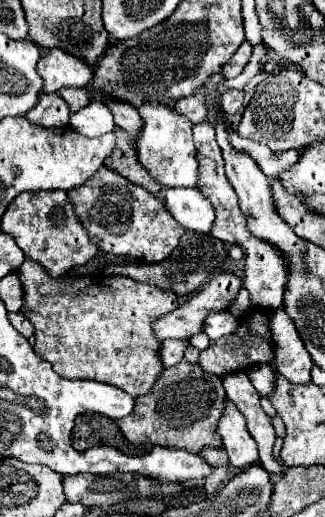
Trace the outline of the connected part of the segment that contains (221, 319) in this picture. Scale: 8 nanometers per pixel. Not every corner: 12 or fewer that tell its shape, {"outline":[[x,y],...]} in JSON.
{"outline":[[211,313],[203,333],[221,339],[239,329],[239,319],[231,313]]}

